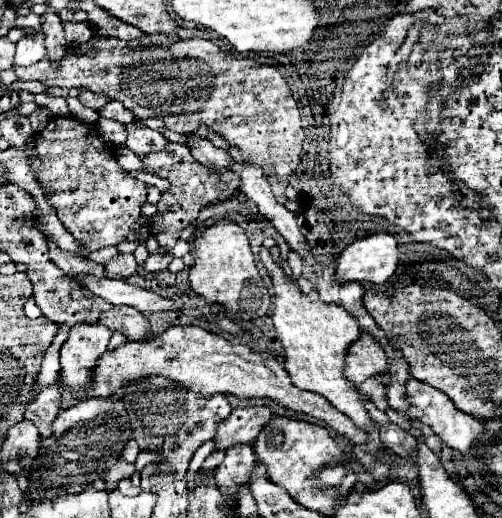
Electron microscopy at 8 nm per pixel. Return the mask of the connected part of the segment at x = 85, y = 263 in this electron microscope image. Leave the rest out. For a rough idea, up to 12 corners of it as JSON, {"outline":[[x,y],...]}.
{"outline":[[49,241],[49,257],[66,274],[104,276],[104,266],[60,250]]}

